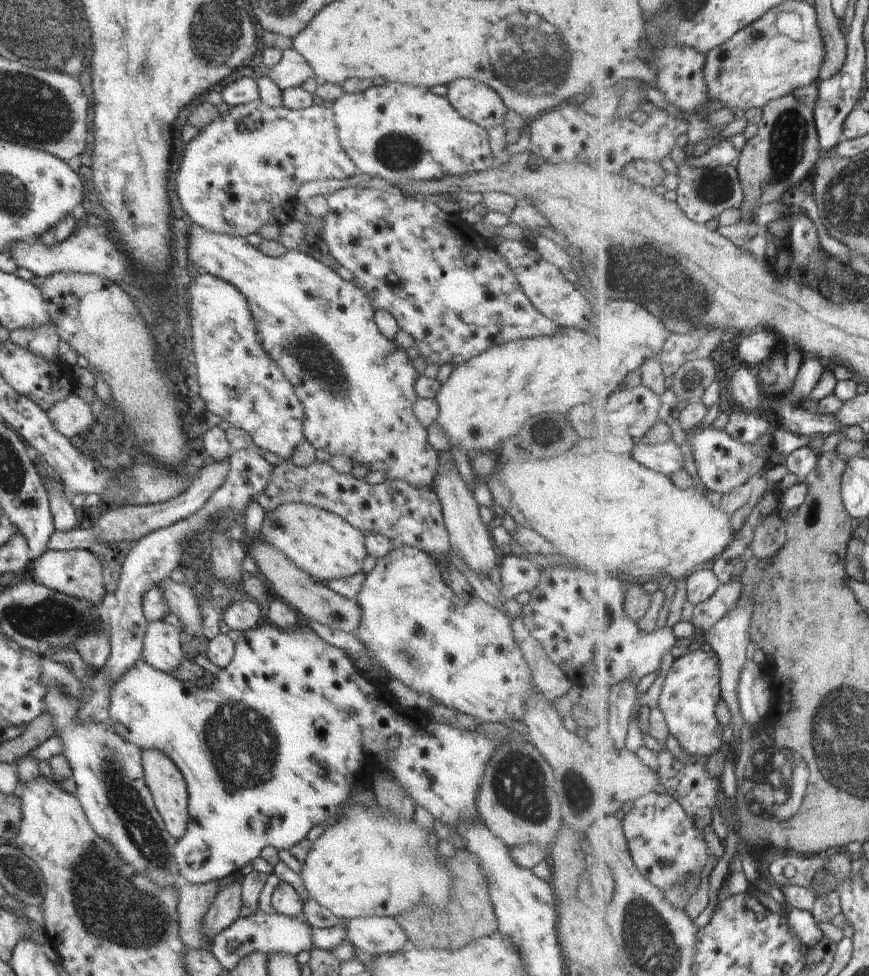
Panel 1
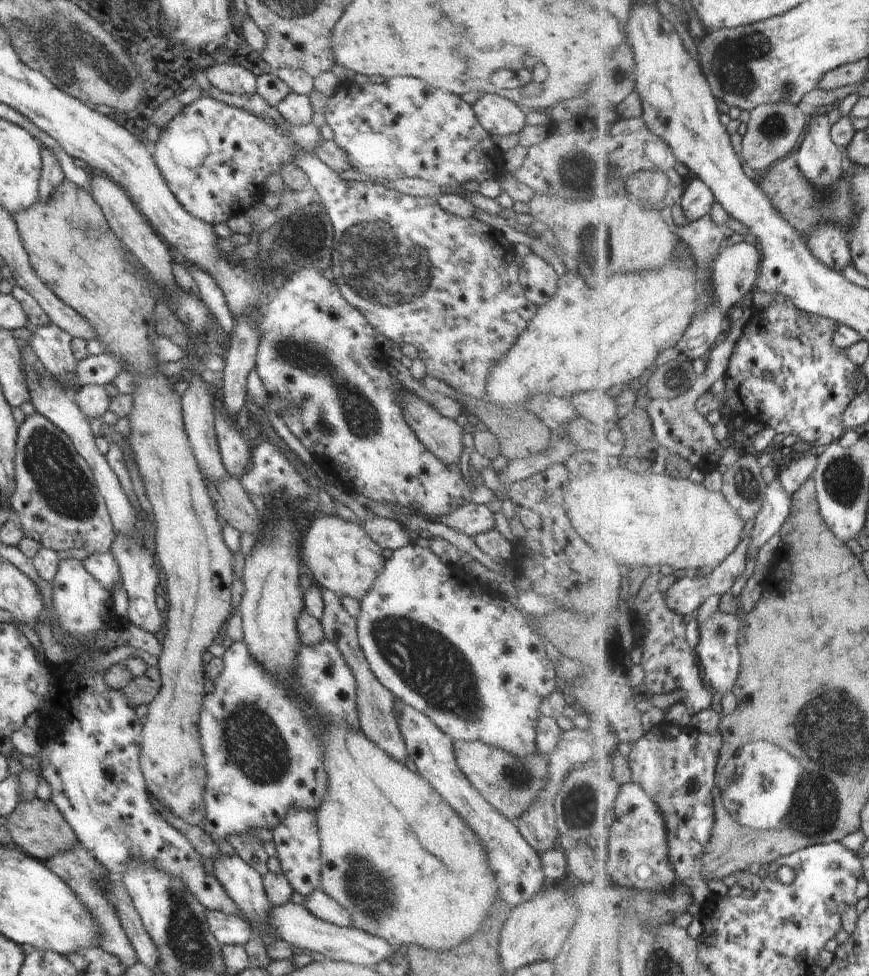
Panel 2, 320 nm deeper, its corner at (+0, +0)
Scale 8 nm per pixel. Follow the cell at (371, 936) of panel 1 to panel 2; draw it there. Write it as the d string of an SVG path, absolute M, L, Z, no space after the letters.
M320 888L306 895L302 905L320 920L341 927L353 928L350 924L349 912Z

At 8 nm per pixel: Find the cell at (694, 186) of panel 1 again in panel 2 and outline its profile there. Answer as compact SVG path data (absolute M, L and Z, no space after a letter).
M694 179L685 190L680 205L690 221L697 221L711 214L716 201L712 188L702 179Z

